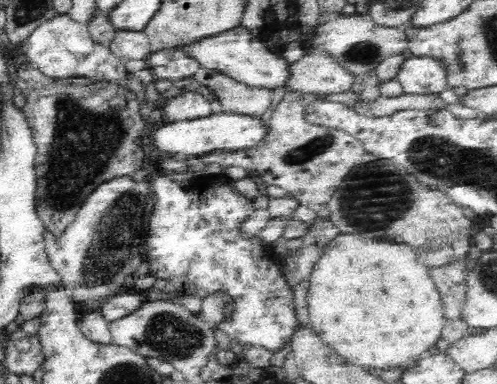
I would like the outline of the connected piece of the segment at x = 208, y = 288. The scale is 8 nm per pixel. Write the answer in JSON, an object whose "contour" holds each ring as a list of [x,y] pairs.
{"contour":[[[162,173],[150,177],[151,199],[145,220],[148,234],[142,239],[143,256],[150,265],[149,274],[167,280],[172,291],[177,289],[184,295],[203,299],[215,292],[229,294],[234,300],[233,311],[228,320],[217,324],[220,331],[238,340],[242,346],[258,346],[278,352],[298,326],[293,287],[284,276],[283,259],[274,252],[272,245],[263,244],[259,234],[250,236],[242,232],[242,226],[256,210],[254,198],[238,195],[233,184],[234,180],[222,175],[195,178],[189,188],[178,185]]]}

